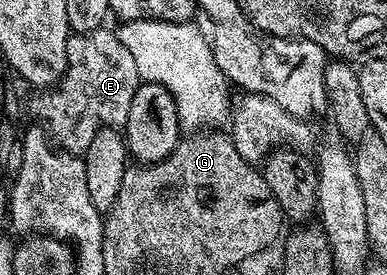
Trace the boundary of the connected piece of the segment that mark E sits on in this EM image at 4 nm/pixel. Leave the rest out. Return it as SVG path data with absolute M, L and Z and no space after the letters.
M104 27L94 29L92 33L75 33L67 39L67 70L63 80L50 91L40 92L39 97L31 101L31 109L36 113L38 120L45 126L48 134L53 138L58 148L67 153L83 155L103 126L126 126L129 115L129 103L133 103L133 95L140 85L137 75L137 63L133 63L133 55L121 43L118 32L109 31Z

